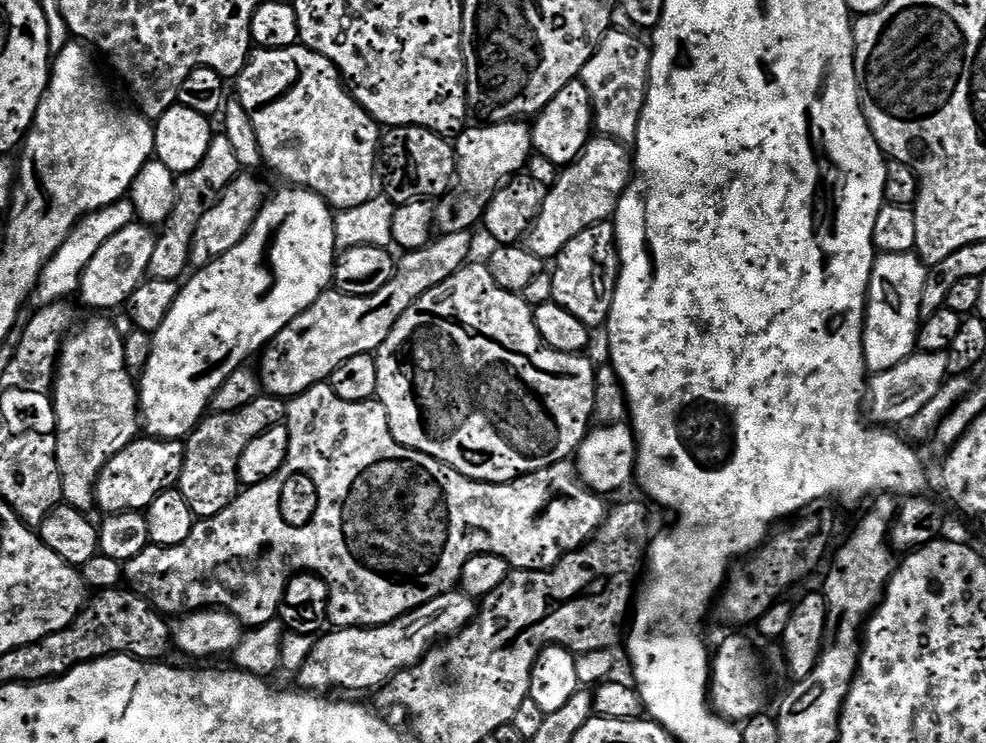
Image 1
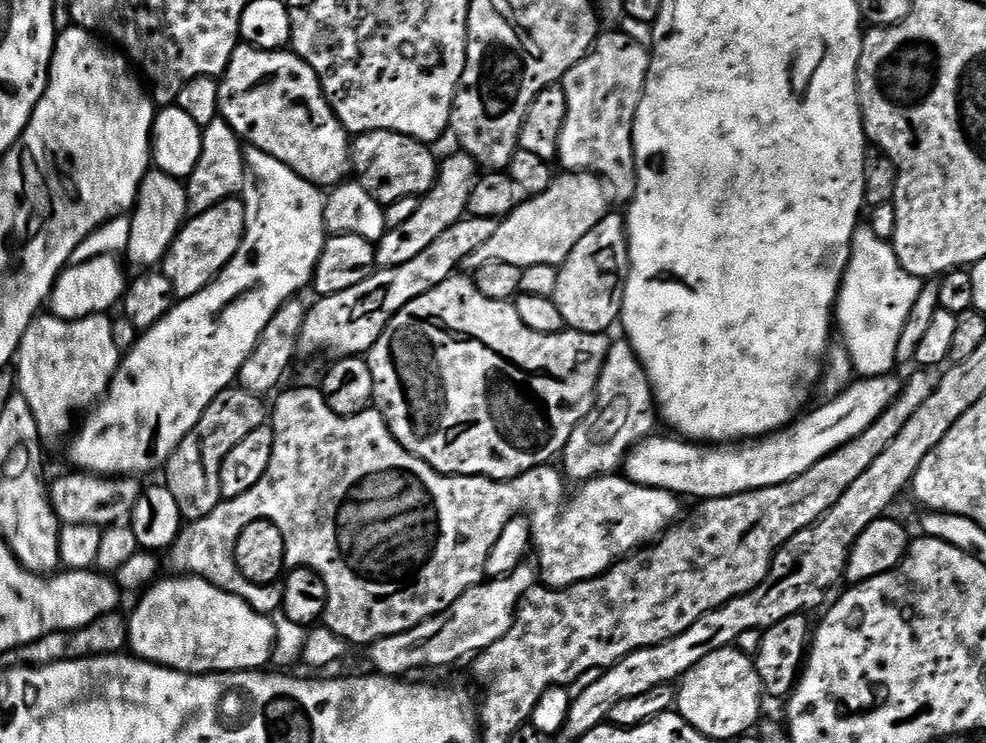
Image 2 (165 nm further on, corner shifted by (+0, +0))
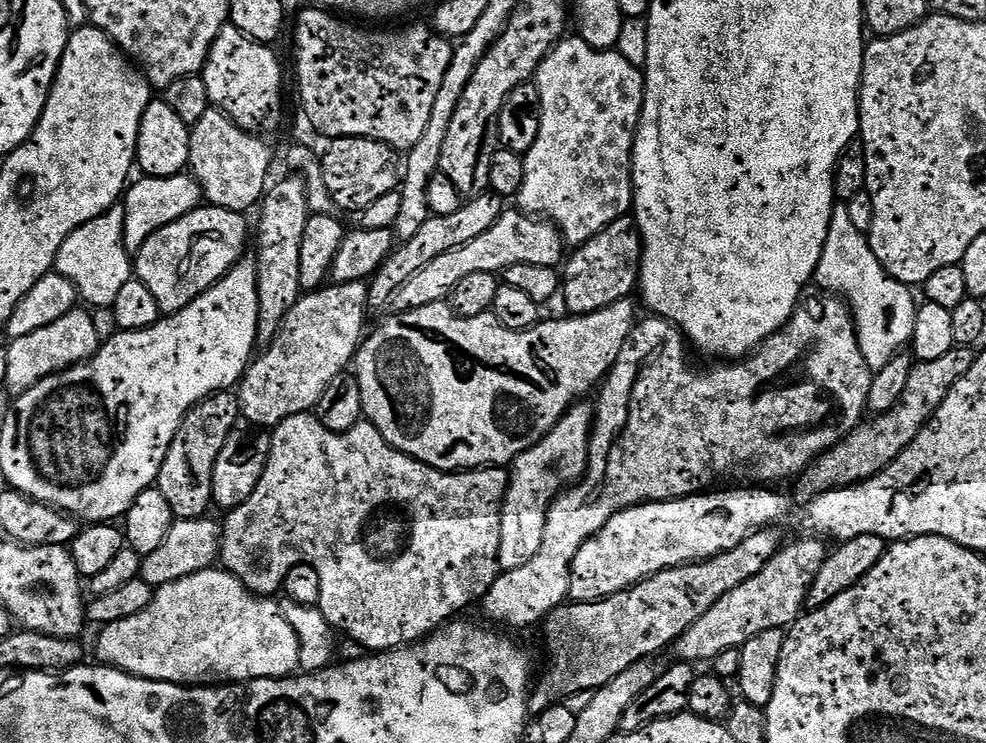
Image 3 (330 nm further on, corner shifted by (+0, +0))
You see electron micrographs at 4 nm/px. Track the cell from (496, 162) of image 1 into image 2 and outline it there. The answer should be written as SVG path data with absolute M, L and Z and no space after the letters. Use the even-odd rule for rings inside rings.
M459 154L452 156L448 161L441 163L438 168L436 183L429 192L419 197L416 209L410 218L393 228L388 228L374 244L374 264L377 269L402 266L402 262L410 262L410 258L418 258L422 250L438 234L445 232L457 220L465 215L468 205L468 193L478 176L478 165L471 156Z

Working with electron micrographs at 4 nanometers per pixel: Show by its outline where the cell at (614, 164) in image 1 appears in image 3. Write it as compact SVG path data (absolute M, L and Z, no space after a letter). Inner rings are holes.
M506 210L498 218L498 222L494 222L494 226L486 230L486 234L478 234L478 238L474 238L474 242L466 242L466 246L458 246L454 250L446 250L446 254L438 254L438 258L434 258L434 262L426 262L426 266L422 266L422 270L418 270L414 278L402 282L402 286L398 286L392 296L390 308L393 313L398 313L418 310L418 306L430 306L439 300L447 301L454 286L458 286L458 282L462 282L462 278L467 278L469 274L503 274L510 266L519 264L556 268L565 256L564 237L555 224L530 216L527 212Z

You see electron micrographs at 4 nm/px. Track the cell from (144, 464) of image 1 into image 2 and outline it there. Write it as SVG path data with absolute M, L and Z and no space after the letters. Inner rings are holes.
M79 470L69 471L69 476L60 476L56 481L51 481L48 497L52 509L61 525L73 524L82 526L89 524L101 530L124 521L132 515L134 506L138 502L142 491L139 479L131 476L94 476Z

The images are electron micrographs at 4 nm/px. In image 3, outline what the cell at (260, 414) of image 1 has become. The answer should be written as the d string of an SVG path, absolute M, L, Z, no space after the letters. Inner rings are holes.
M232 390L212 393L205 400L195 404L184 416L155 483L162 498L170 502L170 510L176 520L201 519L207 513L204 511L213 507L214 462L218 462L218 454L222 454L222 446L226 446L228 437L237 431L236 420L240 419L240 397Z

